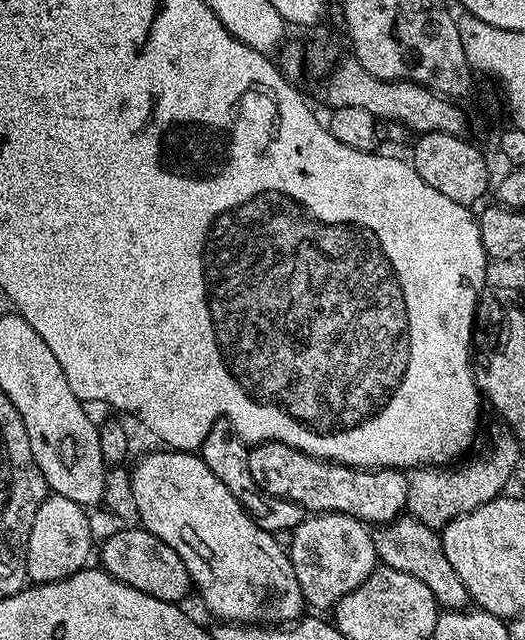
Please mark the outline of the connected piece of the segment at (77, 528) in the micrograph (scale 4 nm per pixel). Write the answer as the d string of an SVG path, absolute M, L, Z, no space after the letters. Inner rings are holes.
M52 493L44 498L42 507L38 507L38 515L34 515L30 539L26 543L26 571L31 584L61 581L89 564L88 556L91 553L93 556L94 542L88 514L85 506L74 503L74 499L66 499L66 495Z

